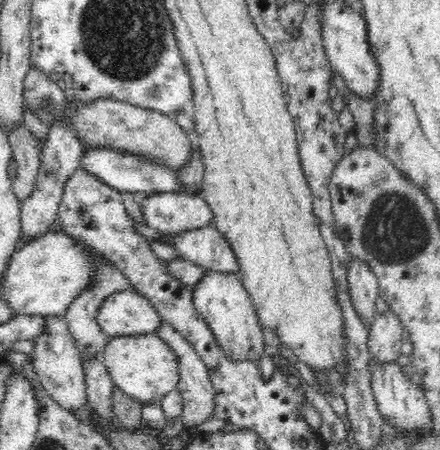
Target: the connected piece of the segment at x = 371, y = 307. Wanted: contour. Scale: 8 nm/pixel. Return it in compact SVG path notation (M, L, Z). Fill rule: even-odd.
M354 258L348 265L347 279L351 303L366 327L370 328L372 317L376 317L374 314L379 297L379 281L364 261Z

